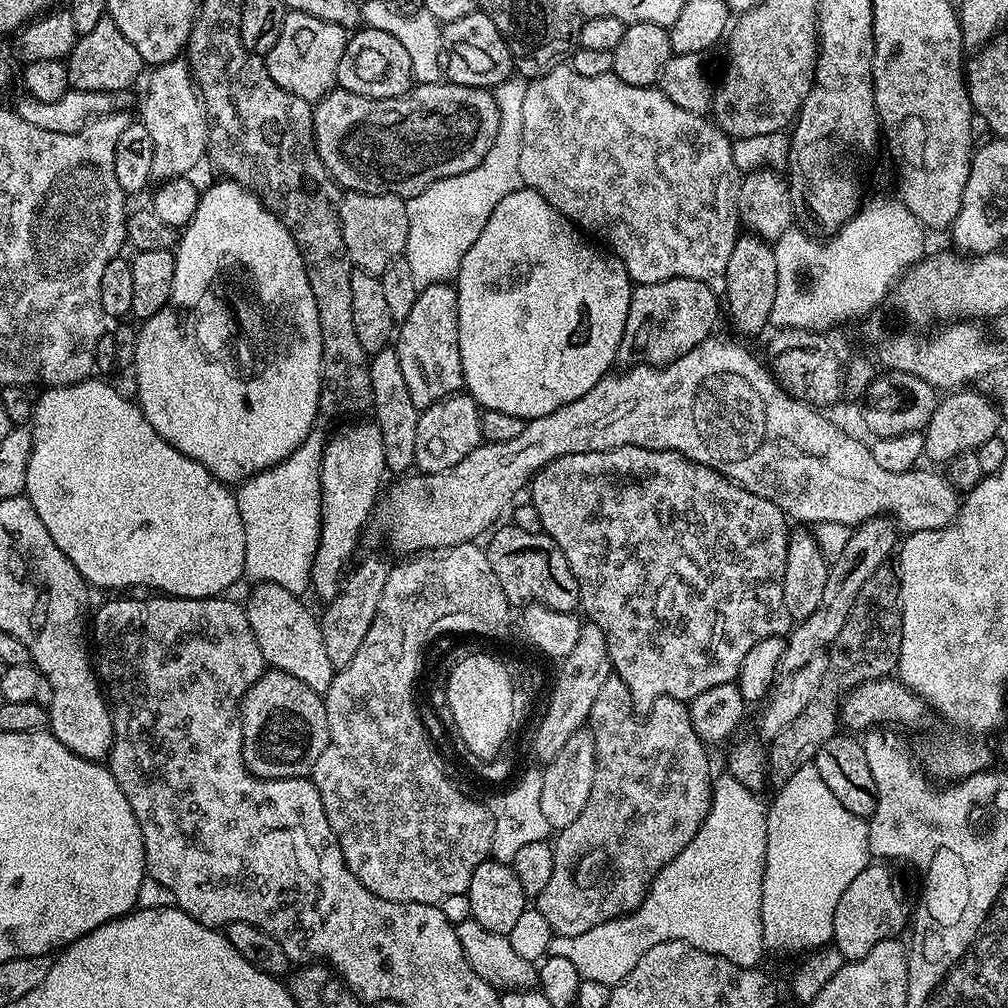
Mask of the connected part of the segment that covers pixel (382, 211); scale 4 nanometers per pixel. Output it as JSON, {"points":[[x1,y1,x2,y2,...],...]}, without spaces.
{"points":[[383,190,378,194,344,192,340,198,340,221,342,238,353,269,380,277,393,262,404,256,408,241,408,205,405,197,393,196]]}

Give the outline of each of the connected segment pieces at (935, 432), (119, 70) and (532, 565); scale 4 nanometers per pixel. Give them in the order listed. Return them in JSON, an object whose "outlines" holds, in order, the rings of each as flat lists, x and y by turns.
{"outlines":[[[952,390,948,396,939,401,930,418,927,428,924,429,924,456,932,459,936,466,947,465,949,460,958,458,958,454,975,452,982,446,982,442,990,442,1001,431,1002,417,999,408,983,391]],[[107,15,94,26,94,30,83,33,77,39,72,53,66,57,68,65,68,83,78,90,94,90,95,92,127,92,132,83,140,76,140,68,145,67,144,59,130,46,126,34,118,30,118,26]],[[533,530,528,538,514,540,514,550,510,550,510,554,488,554,490,570,498,574,498,582,506,594,509,605,527,606,535,602,544,604,555,612,569,614,580,608,578,582,566,562,566,554,558,554,558,550,554,550,555,544,544,531]]]}

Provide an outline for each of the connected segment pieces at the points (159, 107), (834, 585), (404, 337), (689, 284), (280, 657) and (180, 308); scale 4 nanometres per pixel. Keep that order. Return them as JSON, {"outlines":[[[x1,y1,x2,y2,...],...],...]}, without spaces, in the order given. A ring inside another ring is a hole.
{"outlines":[[[183,59,157,64,151,72,148,93,144,96,138,120,146,126,150,139,154,141,154,163,150,166,152,180,163,182,192,174,196,163,205,159,208,151,208,114,192,71]],[[875,516,866,522,855,525,851,529,852,537,840,548,836,561,831,561,828,570,826,590,822,590,822,602,818,610,805,620,799,621,784,640,784,653,780,663,780,672,791,674,797,672,810,658,821,655,831,649,833,642,842,634,842,626,846,626,846,618,858,598,858,590,866,586,870,574,874,570,885,567,889,563,888,555,898,548,898,525,891,516]],[[451,283,419,289,410,314,399,321,394,336,394,351,402,366,407,389,414,406,429,408,464,388,464,371,458,346,458,294]],[[674,278,673,280,663,280,662,282,654,282,653,284,636,284,632,290,632,301,630,302,630,310,628,311,628,326,631,331,627,333,627,347,632,347,632,352,636,356,641,356,643,363,648,366,663,366,673,364,678,358,682,358,688,352,692,352,701,342,709,339,713,335,712,327,716,324,716,296,712,293,713,285,702,280,691,280,690,278]],[[257,583,253,588,256,589,252,597,246,600,246,611,250,618,250,630,254,630,254,638,258,638,265,665,298,678,298,682,304,682,310,690,321,694,327,692,334,669,330,657,326,655,326,642,322,642,317,613,312,613,297,593,282,590,282,586,277,584]],[[223,178,215,181,217,184,213,188,204,188,200,193,200,201,198,202,198,210,194,210,194,218,188,223,188,227,179,233,178,243,174,249,176,257,176,265,174,266,174,290,170,294,170,298,166,302,166,306,162,306,162,310,158,310,158,314,154,314,154,318,143,321,139,325,138,335,136,337,136,354,134,357,134,365,136,364,136,393,135,399,138,401,140,408,144,411,146,422,150,422,150,426,154,426,154,430,158,430,158,434,166,442,170,442,170,446,174,446,182,454,186,454,186,458,194,458,194,462,198,462,202,466,206,466,206,470,210,470,210,474,214,474,214,478,218,478,221,484,229,486,239,486,245,480,249,480,254,474,258,474,262,470,272,468,278,462,282,462,290,454,294,454,294,450,298,450,298,446,302,446,302,442,314,431,312,424,318,417,320,412,320,367,322,366,322,334,320,333,320,323,318,322,318,306,314,302,314,290,310,290,310,282,308,275,304,269,302,262,302,254,298,250,298,246,294,242,294,238,290,234,290,230,286,230,286,226,278,217,273,214,270,209,256,197,255,194,249,192,247,188,236,184,232,180]]]}

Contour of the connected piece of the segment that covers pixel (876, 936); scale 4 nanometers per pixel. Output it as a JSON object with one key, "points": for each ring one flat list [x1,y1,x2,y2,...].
{"points":[[869,862,846,886,842,898,838,898,838,910,834,910,834,926,832,927,832,944,843,954,845,961,862,959,878,942,899,937,900,931,910,924,910,912,904,909,904,892,898,881,892,877,887,863]]}

